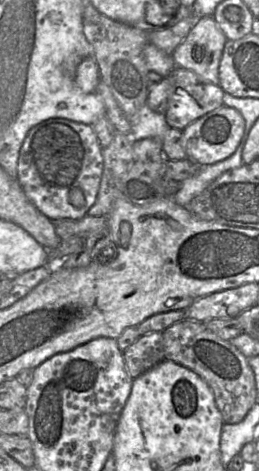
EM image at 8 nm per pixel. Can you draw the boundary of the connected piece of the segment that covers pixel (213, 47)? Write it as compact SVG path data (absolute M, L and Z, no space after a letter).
M213 16L198 19L172 56L176 66L219 85L219 65L227 38Z

